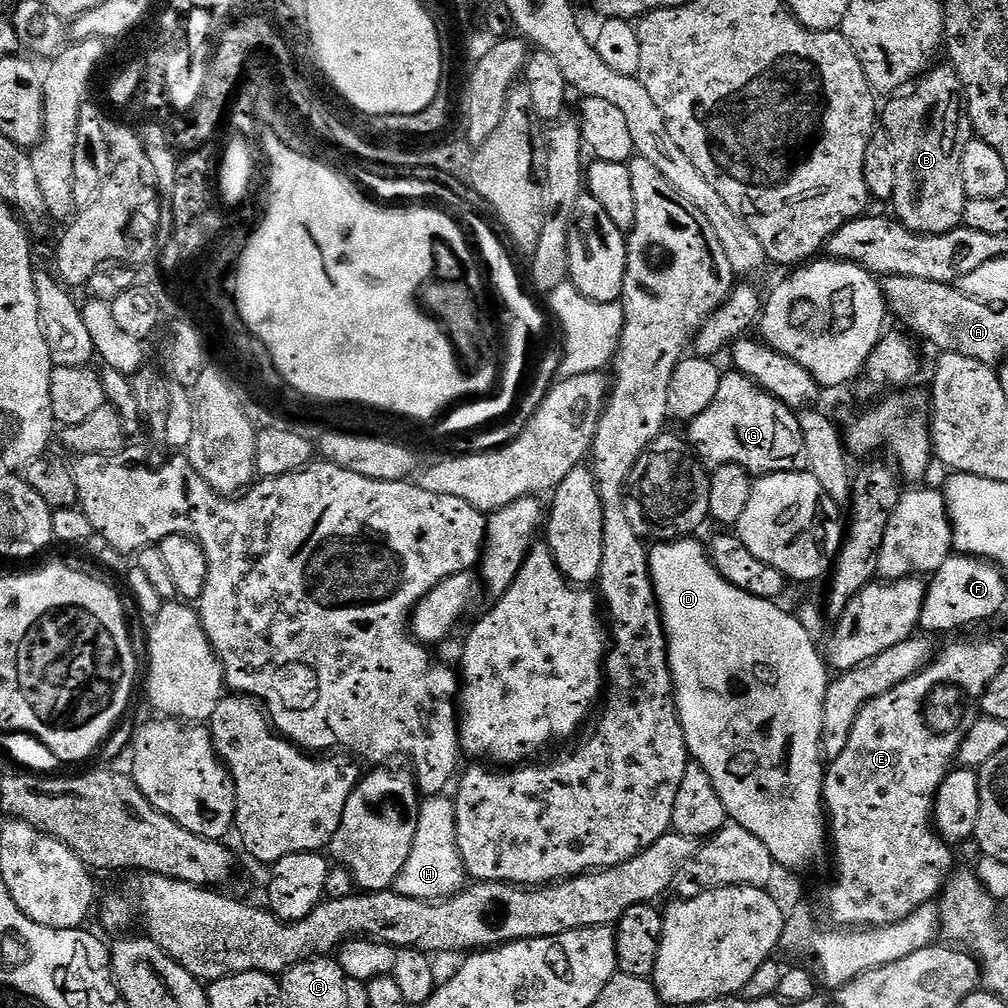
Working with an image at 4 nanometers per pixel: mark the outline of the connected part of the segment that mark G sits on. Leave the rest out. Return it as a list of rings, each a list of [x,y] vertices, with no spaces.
[[[735,370],[725,371],[720,378],[718,398],[698,418],[687,425],[686,439],[692,451],[701,461],[709,465],[737,464],[753,474],[771,474],[773,472],[803,472],[808,466],[806,442],[800,429],[799,415],[788,408],[767,390],[757,386],[748,376]]]

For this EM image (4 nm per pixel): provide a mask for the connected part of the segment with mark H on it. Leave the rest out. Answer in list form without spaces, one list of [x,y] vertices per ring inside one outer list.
[[[444,794],[429,796],[421,803],[414,846],[410,850],[410,858],[406,858],[406,866],[402,866],[402,874],[398,874],[394,885],[395,891],[404,896],[435,902],[447,900],[465,887],[464,862],[456,841],[456,806],[446,797]]]

